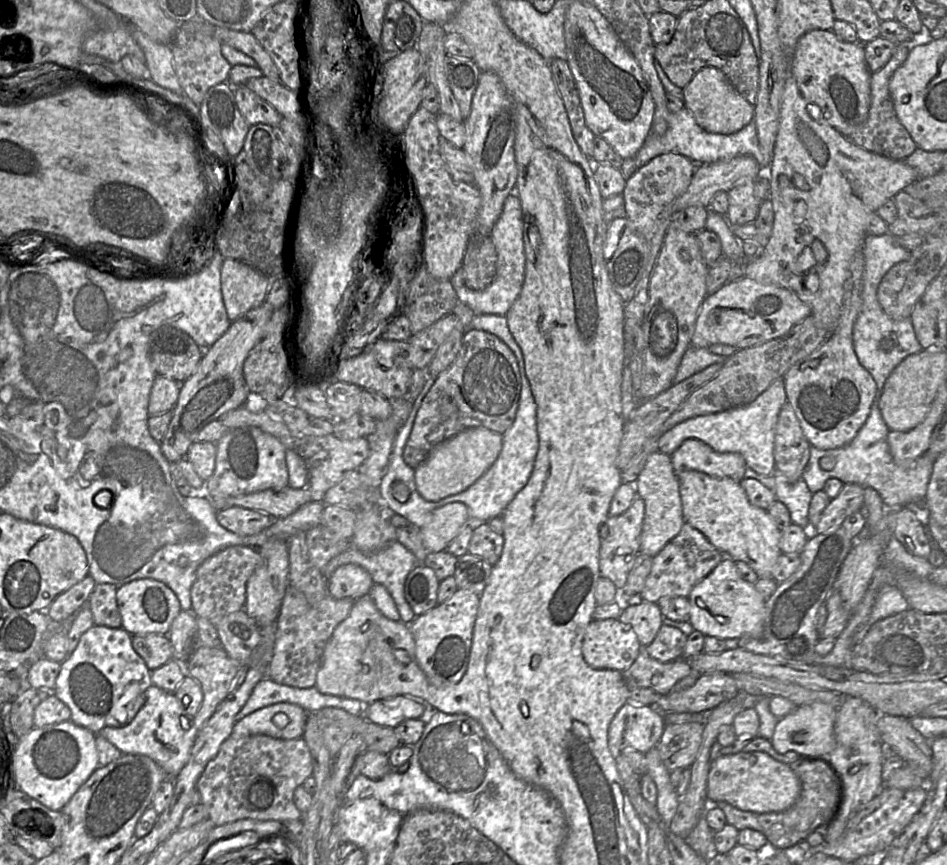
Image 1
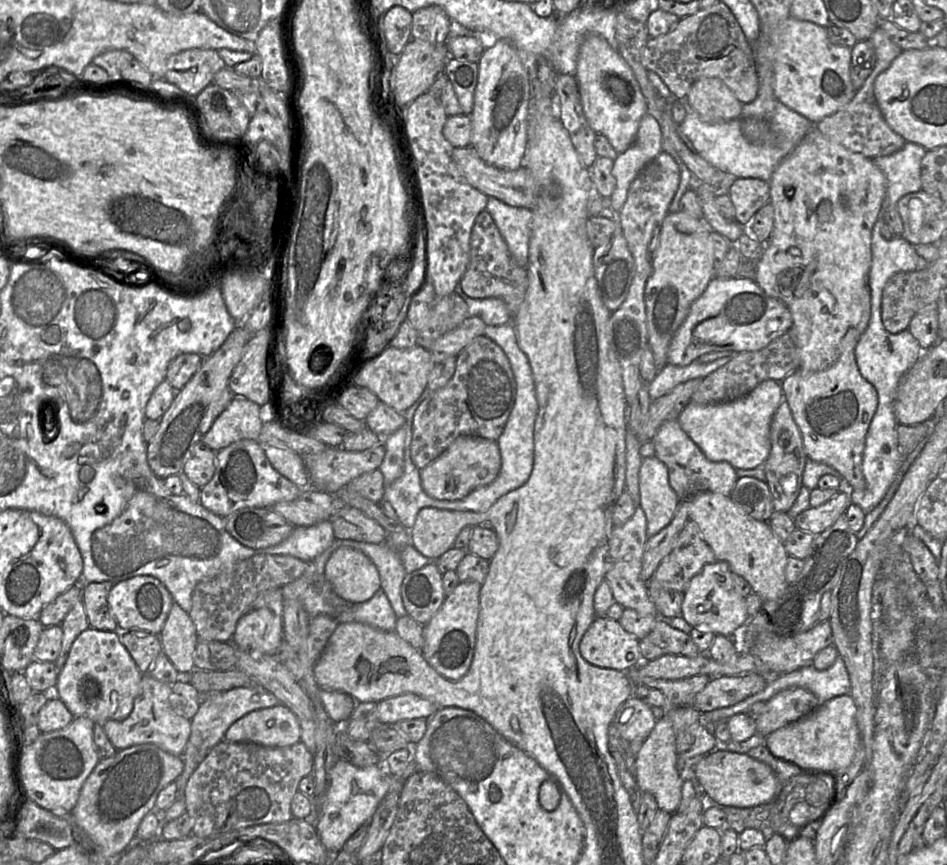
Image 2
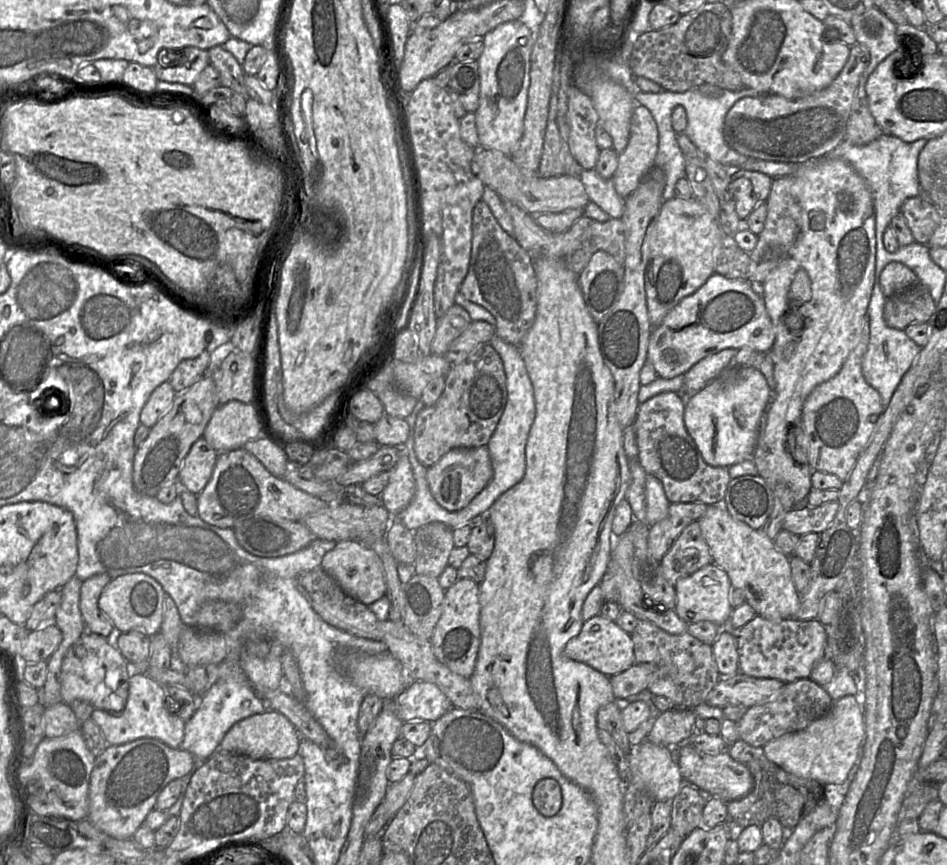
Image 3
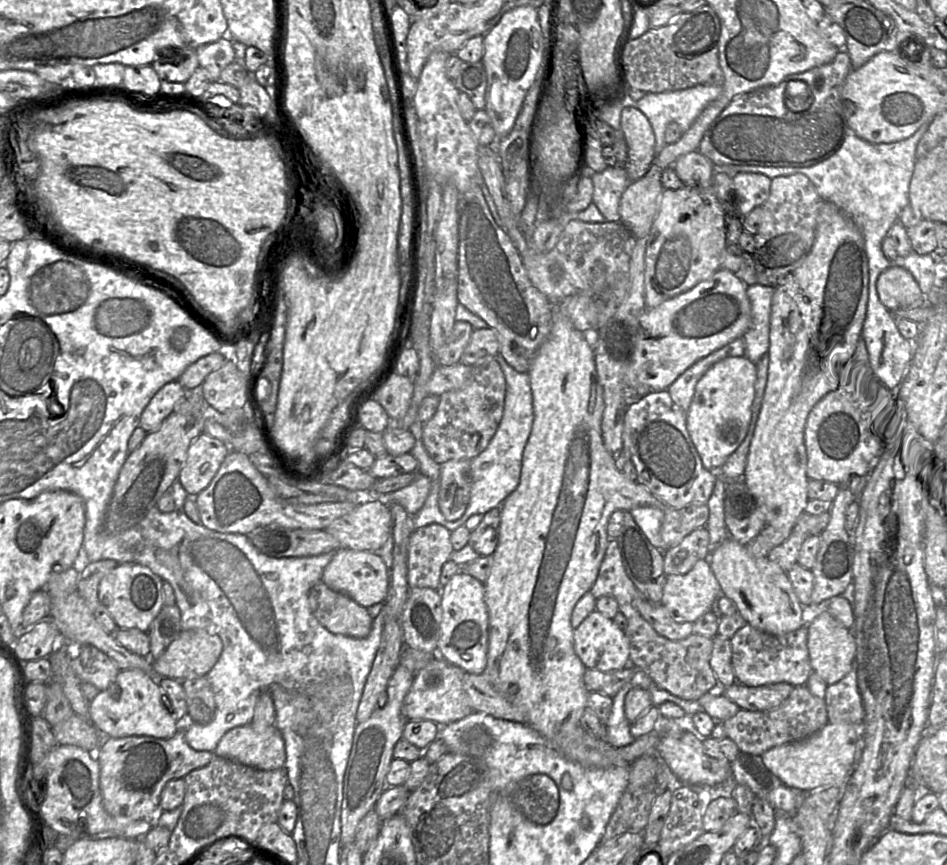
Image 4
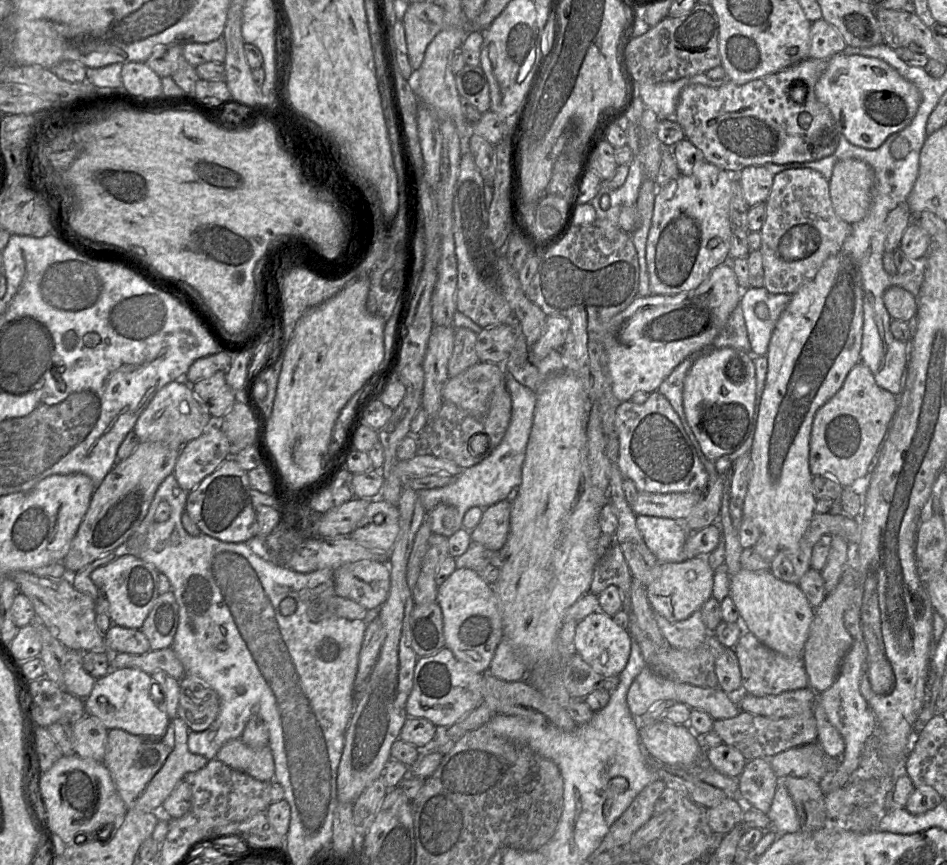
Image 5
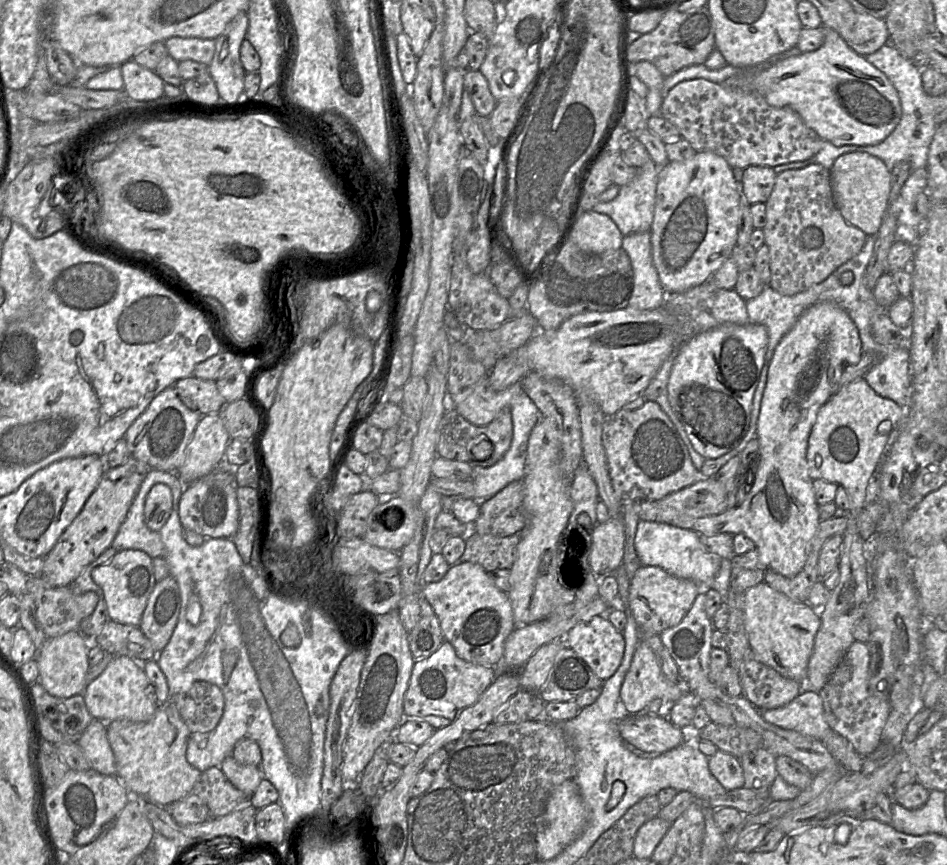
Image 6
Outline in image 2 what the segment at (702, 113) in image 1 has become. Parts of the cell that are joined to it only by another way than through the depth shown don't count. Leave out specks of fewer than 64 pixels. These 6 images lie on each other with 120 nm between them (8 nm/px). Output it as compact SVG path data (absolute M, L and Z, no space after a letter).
M701 78L688 91L689 105L708 123L721 123L738 119L742 103L719 78Z

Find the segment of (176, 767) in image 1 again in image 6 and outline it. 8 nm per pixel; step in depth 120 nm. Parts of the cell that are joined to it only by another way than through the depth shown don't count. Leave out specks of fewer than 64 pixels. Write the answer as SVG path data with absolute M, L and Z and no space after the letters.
M112 656L103 672L87 683L82 695L93 719L105 723L118 719L147 722L158 707L154 688L143 670L142 663L126 656Z

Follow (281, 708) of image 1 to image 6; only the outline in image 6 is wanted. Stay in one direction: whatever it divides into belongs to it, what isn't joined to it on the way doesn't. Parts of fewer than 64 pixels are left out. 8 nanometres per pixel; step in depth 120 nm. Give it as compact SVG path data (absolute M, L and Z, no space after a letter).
M232 755L224 759L220 768L229 782L248 797L251 797L264 778L260 766L240 764Z

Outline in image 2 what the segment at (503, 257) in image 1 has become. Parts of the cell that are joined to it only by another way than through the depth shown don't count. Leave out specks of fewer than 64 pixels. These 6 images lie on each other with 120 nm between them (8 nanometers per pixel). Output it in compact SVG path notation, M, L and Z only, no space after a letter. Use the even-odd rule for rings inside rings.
M488 197L486 211L492 217L514 262L520 267L527 267L532 210L509 206ZM460 283L455 287L454 293L458 294L467 305L469 317L477 317L490 326L511 323L510 312L503 300L499 298L470 298L463 292Z

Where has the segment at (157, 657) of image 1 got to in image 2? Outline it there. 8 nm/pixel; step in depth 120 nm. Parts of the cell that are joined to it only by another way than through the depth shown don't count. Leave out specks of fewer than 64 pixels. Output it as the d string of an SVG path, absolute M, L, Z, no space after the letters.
M122 632L120 641L141 673L149 672L157 656L163 652L160 638L156 634Z

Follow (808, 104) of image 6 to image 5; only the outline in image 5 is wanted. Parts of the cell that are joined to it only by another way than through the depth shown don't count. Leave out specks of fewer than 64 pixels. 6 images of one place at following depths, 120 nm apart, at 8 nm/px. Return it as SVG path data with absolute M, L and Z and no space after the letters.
M844 52L828 59L827 68L815 85L815 94L840 124L842 136L850 143L865 149L879 148L891 134L904 129L914 118L921 100L917 87L885 61Z

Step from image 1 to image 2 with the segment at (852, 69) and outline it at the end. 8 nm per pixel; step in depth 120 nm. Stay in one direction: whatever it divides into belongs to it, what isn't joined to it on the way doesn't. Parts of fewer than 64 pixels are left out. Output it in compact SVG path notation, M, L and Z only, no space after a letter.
M790 16L771 33L767 40L762 41L766 41L766 58L774 67L776 100L813 124L836 113L854 97L856 92L850 78L851 48L833 44L829 39L827 28Z

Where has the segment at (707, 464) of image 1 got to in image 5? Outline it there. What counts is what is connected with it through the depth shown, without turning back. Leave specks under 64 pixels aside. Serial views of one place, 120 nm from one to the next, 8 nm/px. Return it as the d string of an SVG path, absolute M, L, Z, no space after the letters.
M659 392L649 394L643 404L630 400L616 410L615 429L619 441L617 464L623 478L631 479L639 493L666 494L703 492L708 474L689 440L678 414Z

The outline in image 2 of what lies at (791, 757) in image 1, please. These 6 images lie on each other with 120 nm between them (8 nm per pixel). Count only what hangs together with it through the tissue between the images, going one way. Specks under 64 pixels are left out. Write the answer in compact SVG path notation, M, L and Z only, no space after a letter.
M764 745L752 748L747 755L767 764L777 777L781 789L776 798L767 804L750 808L721 806L726 815L726 828L733 829L737 834L745 829L756 829L763 834L766 841L777 833L790 842L800 836L799 830L802 827L823 818L832 792L831 779L826 774L818 771L803 771L794 763L773 756Z

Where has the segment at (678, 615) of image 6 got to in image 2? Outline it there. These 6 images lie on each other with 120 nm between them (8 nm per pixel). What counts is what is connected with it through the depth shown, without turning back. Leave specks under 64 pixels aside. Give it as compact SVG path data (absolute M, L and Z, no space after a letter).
M726 561L705 565L692 577L683 594L681 617L693 628L707 629L715 635L730 636L741 631L750 619L746 598L735 590L732 571Z

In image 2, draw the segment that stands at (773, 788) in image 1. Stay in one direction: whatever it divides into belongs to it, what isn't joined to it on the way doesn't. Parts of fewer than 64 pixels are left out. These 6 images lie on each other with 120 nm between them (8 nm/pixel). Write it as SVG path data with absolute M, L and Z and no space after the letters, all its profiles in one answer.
M726 750L711 751L709 754L694 760L691 773L687 774L685 778L691 778L694 782L697 782L703 789L703 792L716 804L737 808L750 808L770 803L776 798L781 789L777 777L767 764L751 758L747 754L739 754Z

